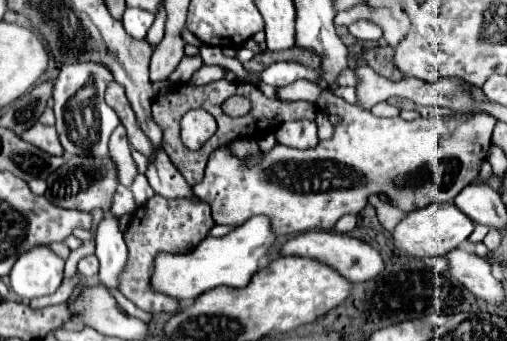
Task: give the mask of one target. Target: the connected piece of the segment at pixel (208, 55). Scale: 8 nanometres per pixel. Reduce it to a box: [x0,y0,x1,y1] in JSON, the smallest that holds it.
[199,44,249,80]

